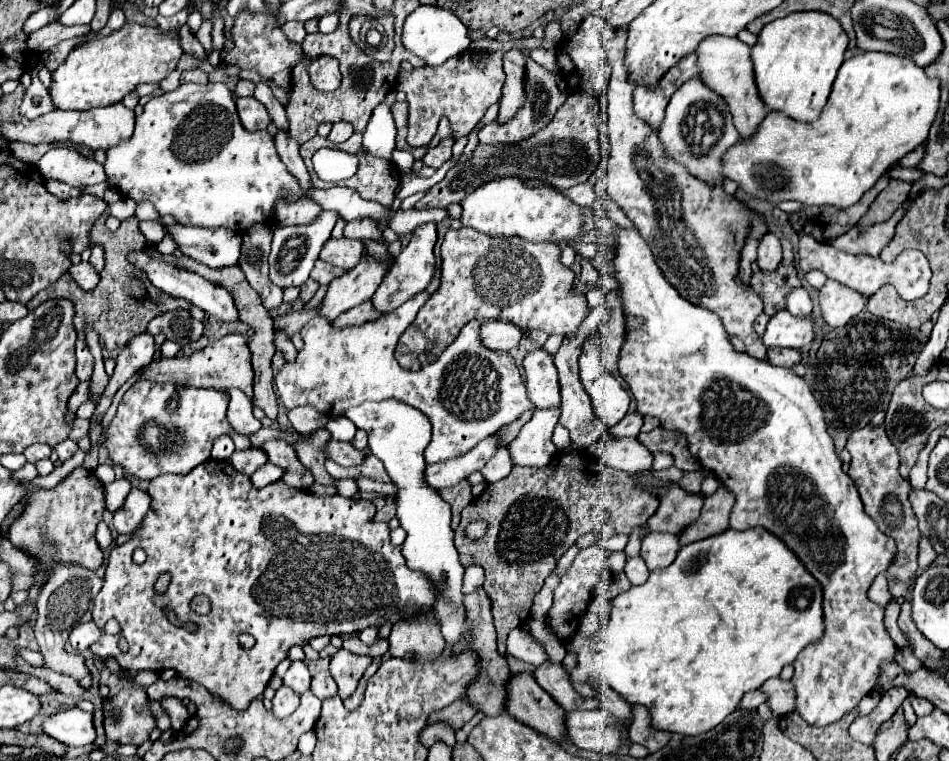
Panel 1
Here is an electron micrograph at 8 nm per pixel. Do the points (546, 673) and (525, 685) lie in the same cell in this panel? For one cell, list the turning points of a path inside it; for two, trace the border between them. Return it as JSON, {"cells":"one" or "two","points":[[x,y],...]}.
{"cells":"two","points":[[534,674],[537,684],[549,694],[550,699],[553,699],[554,703],[558,704],[558,707],[566,711]]}

